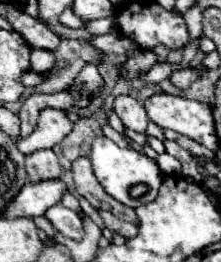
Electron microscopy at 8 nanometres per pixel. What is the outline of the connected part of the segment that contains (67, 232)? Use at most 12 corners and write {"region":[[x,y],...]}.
{"region":[[62,204],[44,216],[62,236],[84,236],[80,216]]}

